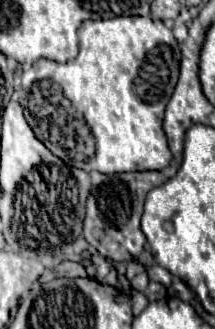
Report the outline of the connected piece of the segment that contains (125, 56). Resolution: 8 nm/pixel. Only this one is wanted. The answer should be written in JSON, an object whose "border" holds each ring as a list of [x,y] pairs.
{"border":[[[118,16],[110,20],[84,20],[76,38],[78,56],[74,60],[58,64],[42,58],[32,70],[36,80],[48,78],[60,84],[64,96],[84,114],[96,138],[96,156],[90,168],[102,174],[166,168],[172,152],[168,144],[146,144],[146,128],[162,128],[164,108],[178,80],[180,48],[172,30],[150,18]]]}

